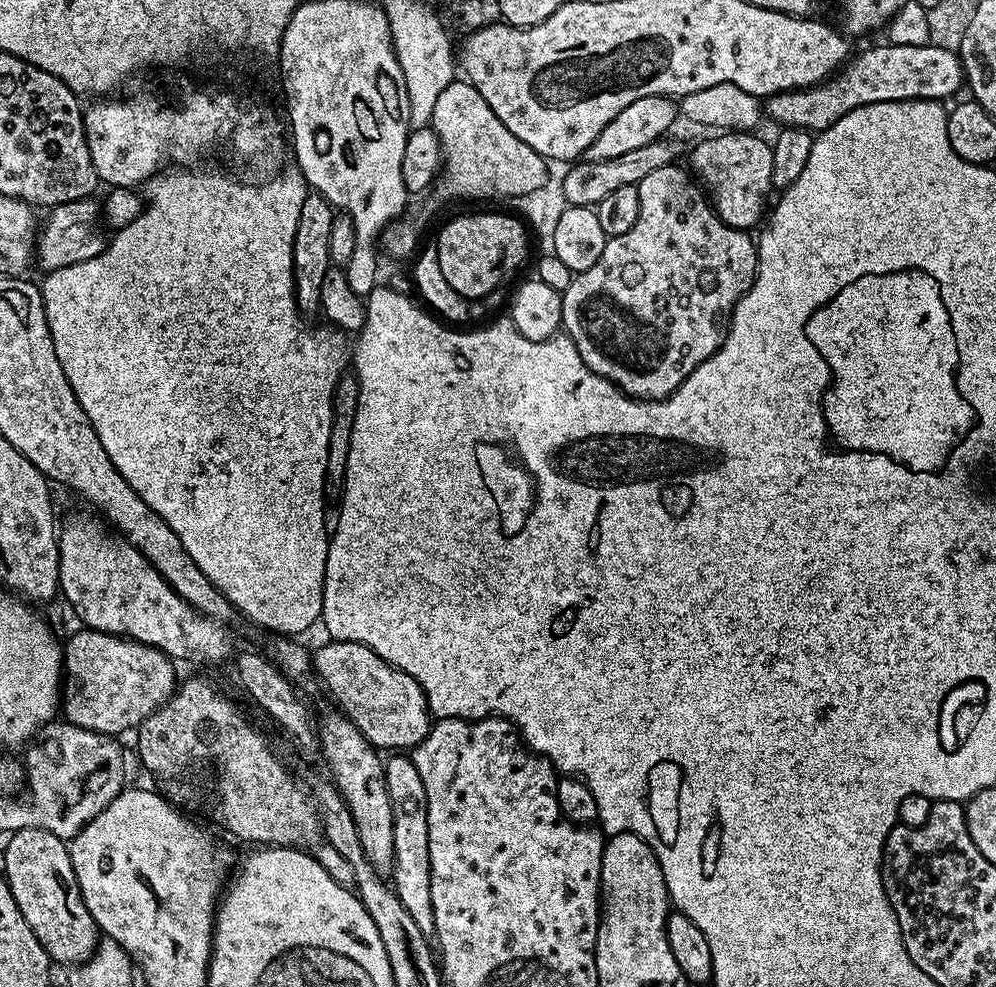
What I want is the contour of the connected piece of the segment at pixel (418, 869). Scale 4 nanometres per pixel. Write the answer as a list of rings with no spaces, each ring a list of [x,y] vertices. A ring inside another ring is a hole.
[[[392,754],[384,760],[386,790],[390,794],[390,810],[394,822],[394,864],[390,873],[391,887],[406,906],[406,914],[414,918],[414,926],[425,934],[435,933],[434,906],[430,902],[430,834],[426,822],[426,786],[418,775],[411,755]]]

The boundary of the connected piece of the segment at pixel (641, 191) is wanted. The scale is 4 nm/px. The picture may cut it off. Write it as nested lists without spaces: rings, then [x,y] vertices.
[[[671,164],[670,166],[662,166],[662,170],[653,170],[650,174],[646,174],[646,178],[642,178],[642,182],[636,185],[638,190],[638,222],[634,222],[634,226],[630,226],[630,230],[626,230],[626,234],[618,234],[611,238],[605,239],[602,255],[599,256],[598,262],[594,262],[594,266],[590,266],[590,270],[575,273],[570,282],[570,286],[562,294],[562,328],[568,337],[574,342],[574,346],[578,346],[578,354],[582,358],[582,362],[586,362],[586,366],[590,366],[590,370],[594,370],[594,374],[598,374],[602,378],[606,378],[611,384],[616,384],[621,390],[632,397],[634,400],[665,400],[674,390],[678,390],[678,386],[682,386],[682,382],[686,382],[686,378],[690,374],[694,374],[694,370],[698,366],[702,366],[702,362],[706,362],[706,358],[710,358],[722,346],[722,342],[728,337],[728,326],[732,318],[732,312],[736,308],[736,304],[750,290],[750,286],[756,277],[756,246],[757,241],[752,240],[747,231],[742,228],[732,228],[729,224],[723,224],[720,217],[716,214],[716,209],[712,207],[707,195],[702,191],[701,185],[687,171],[686,173],[680,169],[680,166]]]

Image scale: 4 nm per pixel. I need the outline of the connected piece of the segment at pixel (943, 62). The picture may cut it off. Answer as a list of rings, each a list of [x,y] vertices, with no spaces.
[[[881,42],[865,50],[861,56],[853,55],[839,72],[828,77],[812,88],[794,88],[790,92],[779,92],[763,101],[770,119],[776,126],[786,128],[805,128],[819,134],[829,128],[838,118],[858,110],[858,106],[870,106],[874,102],[898,102],[899,100],[938,100],[947,101],[947,96],[955,94],[965,83],[964,68],[960,65],[959,55],[948,48],[939,48],[936,42],[927,44],[889,44]]]

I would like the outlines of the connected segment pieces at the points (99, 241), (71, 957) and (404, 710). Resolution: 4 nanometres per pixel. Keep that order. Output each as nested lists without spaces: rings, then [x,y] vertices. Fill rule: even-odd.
[[[95,199],[75,200],[74,202],[66,202],[65,204],[56,204],[54,207],[47,209],[45,218],[42,220],[42,227],[36,234],[36,254],[35,263],[40,264],[41,273],[62,272],[64,269],[74,266],[78,262],[86,262],[90,258],[98,258],[98,254],[102,254],[106,243],[105,225],[102,223],[102,208],[99,203],[95,204]]]
[[[45,828],[18,830],[7,840],[2,876],[10,886],[10,894],[14,894],[14,902],[18,902],[18,910],[22,910],[22,918],[26,918],[26,926],[42,942],[49,961],[67,966],[83,964],[96,953],[102,933],[90,910],[86,910],[69,845]]]
[[[329,639],[314,652],[314,672],[336,699],[335,707],[377,750],[411,750],[426,738],[434,717],[428,710],[422,686],[410,674],[390,666],[374,650],[349,640]]]

